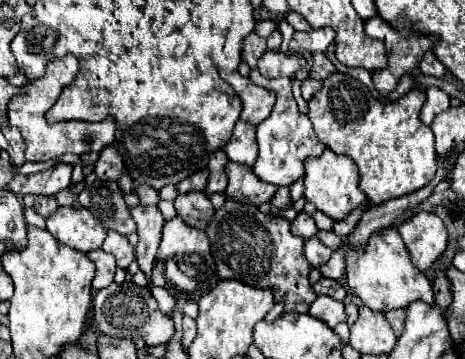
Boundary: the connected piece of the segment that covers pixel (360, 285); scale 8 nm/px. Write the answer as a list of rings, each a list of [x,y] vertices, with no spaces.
[[[388,226],[380,232],[374,232],[366,246],[350,246],[348,236],[342,236],[344,264],[346,264],[346,282],[352,294],[356,294],[366,306],[372,310],[390,310],[390,308],[406,308],[414,300],[424,300],[428,304],[434,302],[430,280],[410,262],[408,250],[396,228]]]

